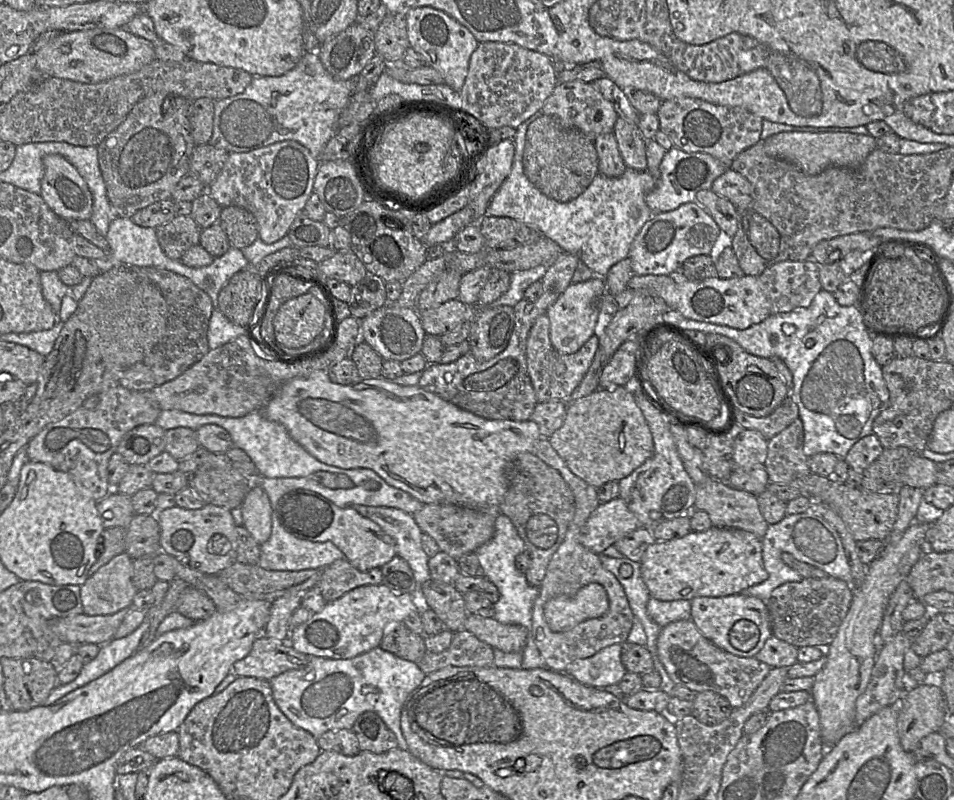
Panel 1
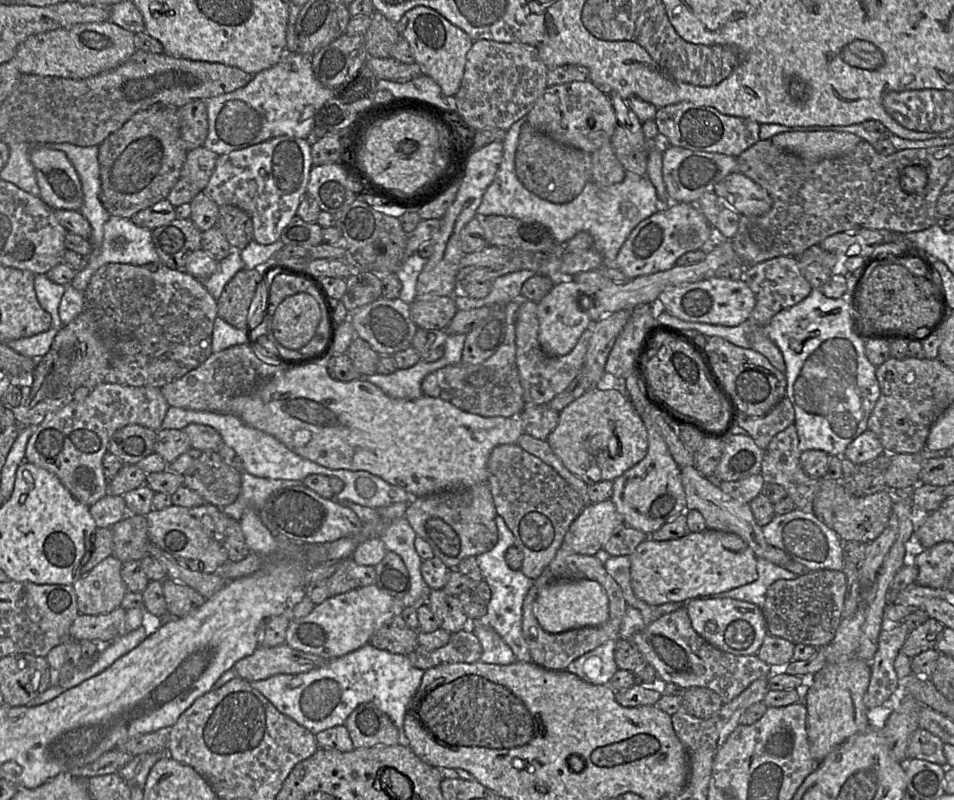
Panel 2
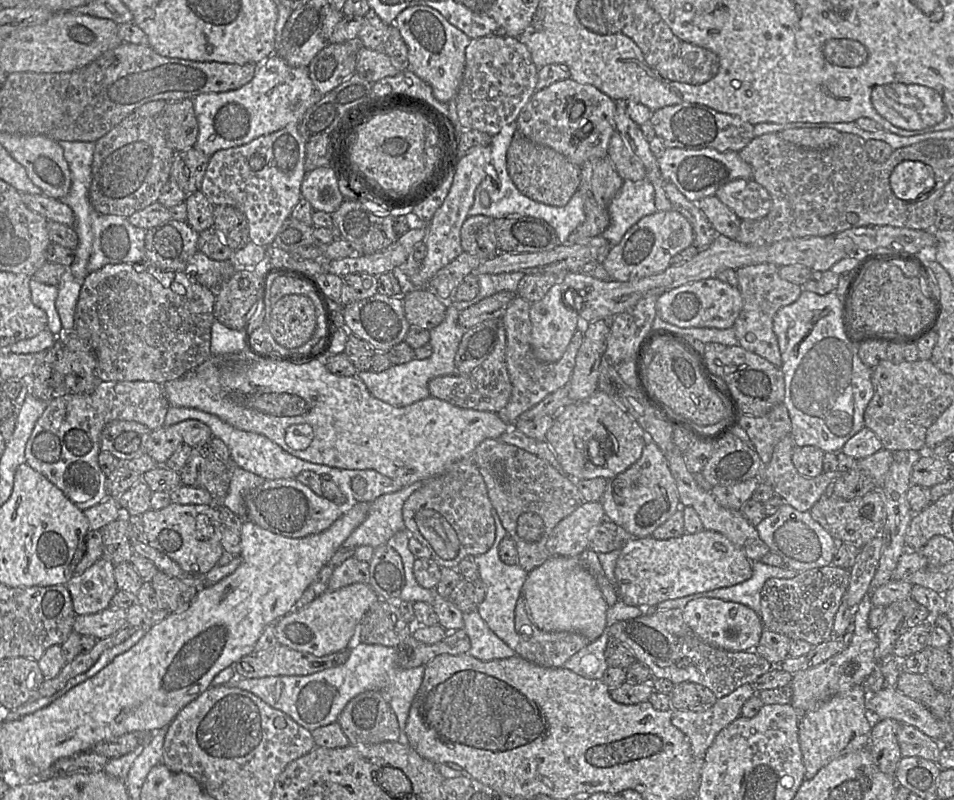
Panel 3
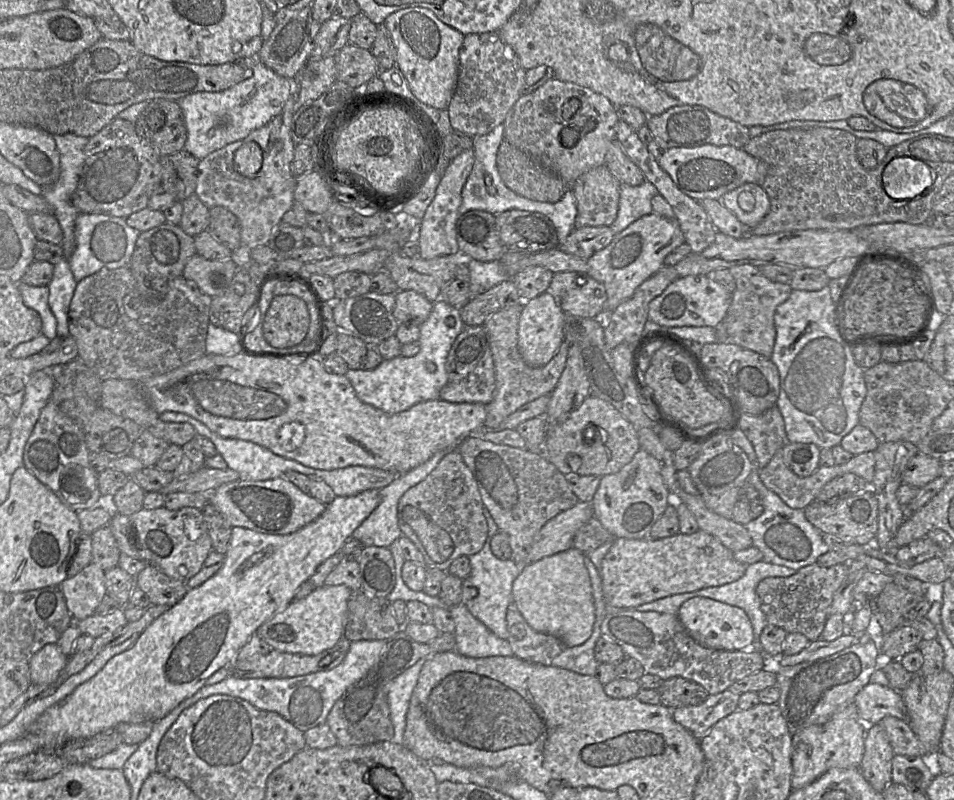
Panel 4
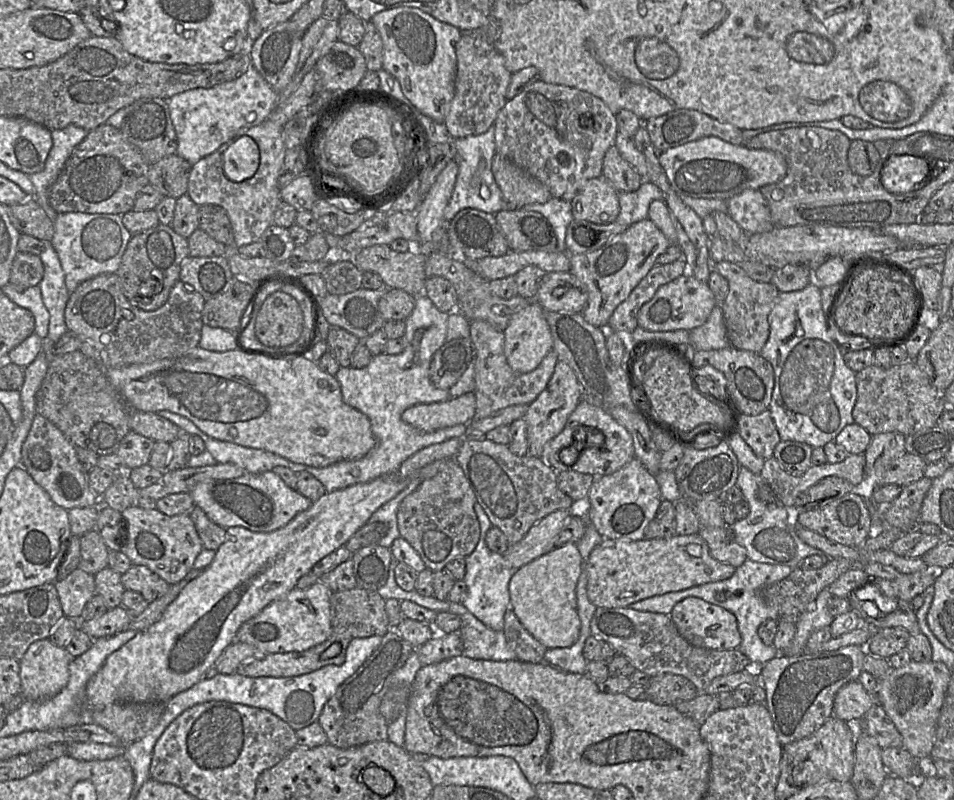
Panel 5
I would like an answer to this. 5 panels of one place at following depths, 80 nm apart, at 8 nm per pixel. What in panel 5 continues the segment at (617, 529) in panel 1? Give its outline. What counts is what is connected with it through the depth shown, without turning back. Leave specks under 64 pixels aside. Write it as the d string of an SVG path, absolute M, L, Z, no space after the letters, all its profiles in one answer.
M569 509L555 510L536 522L519 542L509 545L503 554L506 566L519 569L555 548L558 534L569 515Z

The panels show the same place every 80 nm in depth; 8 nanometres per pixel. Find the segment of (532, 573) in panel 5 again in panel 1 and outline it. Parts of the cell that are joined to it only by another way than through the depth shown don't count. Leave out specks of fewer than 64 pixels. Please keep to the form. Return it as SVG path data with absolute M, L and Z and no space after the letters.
M598 583L580 588L572 596L558 596L544 606L544 618L554 632L564 632L579 623L604 615L609 608L608 595Z

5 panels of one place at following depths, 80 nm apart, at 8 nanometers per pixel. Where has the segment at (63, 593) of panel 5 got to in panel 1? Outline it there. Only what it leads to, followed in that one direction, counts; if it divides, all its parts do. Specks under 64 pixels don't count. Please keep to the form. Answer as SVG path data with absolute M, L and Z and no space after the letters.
M125 552L116 555L80 586L83 613L117 613L132 605L137 591L133 584L133 559Z

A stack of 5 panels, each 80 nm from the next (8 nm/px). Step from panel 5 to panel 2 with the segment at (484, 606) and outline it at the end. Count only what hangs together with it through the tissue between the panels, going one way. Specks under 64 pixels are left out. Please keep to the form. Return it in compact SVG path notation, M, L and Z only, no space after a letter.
M496 516L495 523L498 530L497 543L491 550L476 556L483 580L491 589L491 598L484 621L511 647L518 661L531 662L530 649L522 631L522 605L534 580L525 576L521 570L512 570L507 565L505 552L510 546L515 545L515 537L501 516Z

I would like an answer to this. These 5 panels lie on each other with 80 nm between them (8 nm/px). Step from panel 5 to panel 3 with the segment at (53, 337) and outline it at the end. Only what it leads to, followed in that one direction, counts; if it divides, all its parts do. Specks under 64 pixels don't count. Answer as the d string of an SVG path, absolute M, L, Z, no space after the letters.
M67 267L57 285L55 307L63 329L74 328L74 314L82 283L72 275L70 267Z

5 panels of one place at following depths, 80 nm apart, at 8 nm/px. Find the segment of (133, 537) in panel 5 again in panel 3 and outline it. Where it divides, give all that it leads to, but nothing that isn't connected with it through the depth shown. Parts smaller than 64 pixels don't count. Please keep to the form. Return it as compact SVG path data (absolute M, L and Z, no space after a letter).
M171 503L160 510L144 512L141 517L144 536L150 546L167 555L189 575L203 577L223 555L219 513L213 505Z

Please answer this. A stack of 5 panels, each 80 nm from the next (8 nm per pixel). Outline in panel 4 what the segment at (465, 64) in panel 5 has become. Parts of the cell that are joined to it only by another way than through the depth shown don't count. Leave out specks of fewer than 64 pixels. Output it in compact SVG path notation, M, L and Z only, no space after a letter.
M497 32L464 36L459 51L458 81L447 107L454 131L469 135L485 135L504 122L508 112L524 93L526 70L513 48L503 42Z

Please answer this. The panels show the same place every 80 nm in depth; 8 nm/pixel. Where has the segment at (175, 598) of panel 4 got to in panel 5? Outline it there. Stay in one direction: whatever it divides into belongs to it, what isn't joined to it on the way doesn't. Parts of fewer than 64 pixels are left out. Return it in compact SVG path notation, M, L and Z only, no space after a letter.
M132 565L121 574L121 582L125 590L139 592L148 603L163 596L170 588L170 584L142 565Z

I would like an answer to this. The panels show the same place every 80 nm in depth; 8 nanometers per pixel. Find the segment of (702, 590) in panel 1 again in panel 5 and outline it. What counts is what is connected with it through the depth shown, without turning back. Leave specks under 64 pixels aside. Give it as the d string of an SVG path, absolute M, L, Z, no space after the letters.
M699 533L653 539L603 539L585 561L587 597L596 607L630 604L673 591L730 578L736 568L717 561Z

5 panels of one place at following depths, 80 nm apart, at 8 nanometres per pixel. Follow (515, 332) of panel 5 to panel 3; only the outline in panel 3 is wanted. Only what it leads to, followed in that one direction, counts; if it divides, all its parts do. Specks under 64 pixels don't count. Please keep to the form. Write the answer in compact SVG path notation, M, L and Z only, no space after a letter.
M560 278L541 300L531 303L531 349L533 355L542 362L557 361L567 349L575 332L581 328L583 322L587 322L563 301L564 293L572 287Z

